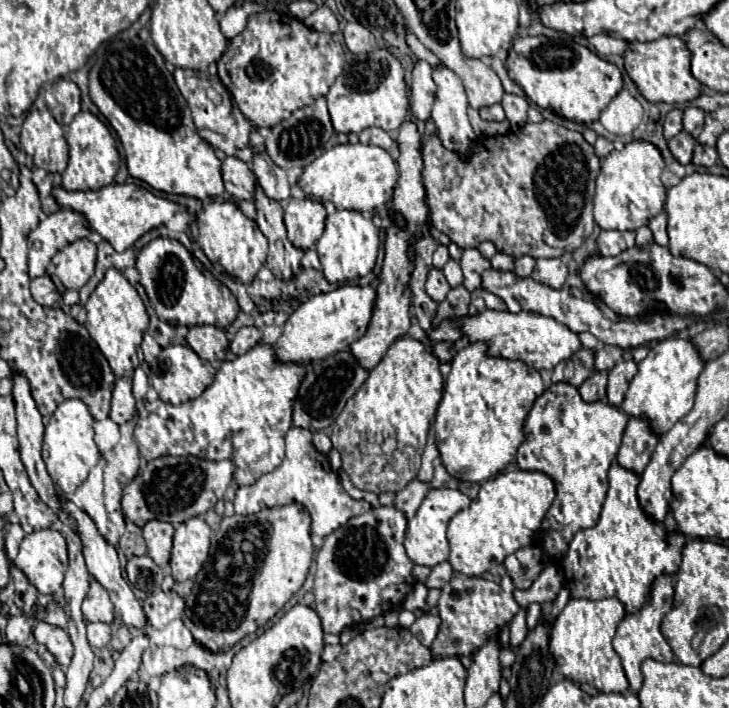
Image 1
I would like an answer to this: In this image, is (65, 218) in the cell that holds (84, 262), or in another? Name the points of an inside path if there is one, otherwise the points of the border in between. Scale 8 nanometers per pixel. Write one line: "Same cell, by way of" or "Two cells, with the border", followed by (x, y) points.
Two cells, with the border (51, 269), (52, 257), (58, 251), (61, 251), (64, 247), (78, 239), (92, 237)

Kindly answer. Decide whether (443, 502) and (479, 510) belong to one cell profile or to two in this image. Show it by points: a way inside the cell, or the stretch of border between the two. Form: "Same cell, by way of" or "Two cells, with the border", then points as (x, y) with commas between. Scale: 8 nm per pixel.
Two cells, with the border (447, 561), (449, 555), (448, 523), (456, 513), (467, 509), (470, 506), (471, 500)

